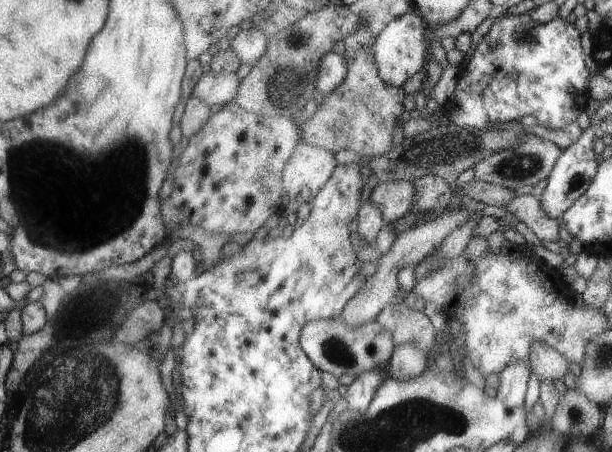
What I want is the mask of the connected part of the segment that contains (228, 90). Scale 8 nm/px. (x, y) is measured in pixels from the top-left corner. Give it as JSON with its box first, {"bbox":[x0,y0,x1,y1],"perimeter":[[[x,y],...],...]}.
{"bbox":[190,70,239,106],"perimeter":[[[211,70],[200,76],[190,95],[196,95],[197,99],[204,101],[208,106],[224,106],[235,97],[239,82],[235,72],[215,73]]]}

